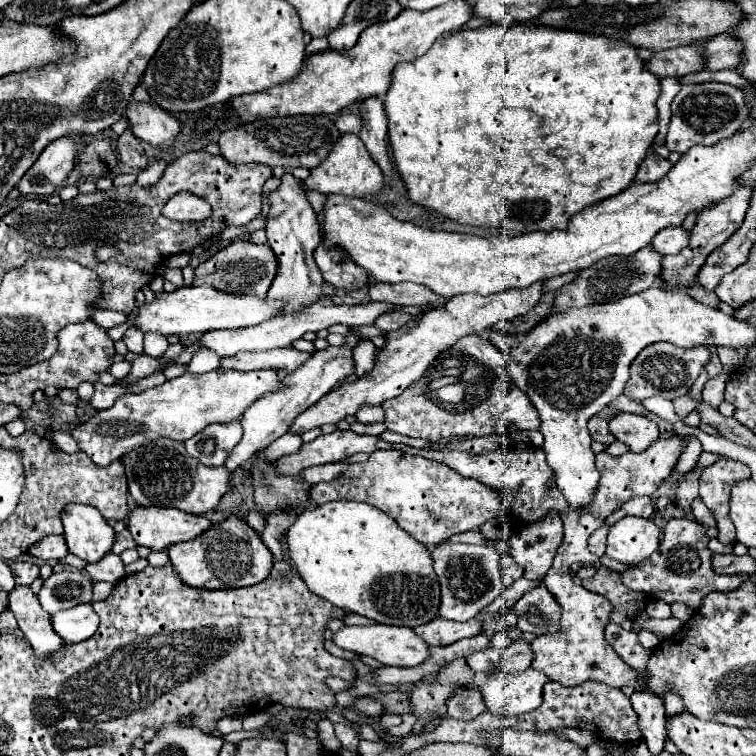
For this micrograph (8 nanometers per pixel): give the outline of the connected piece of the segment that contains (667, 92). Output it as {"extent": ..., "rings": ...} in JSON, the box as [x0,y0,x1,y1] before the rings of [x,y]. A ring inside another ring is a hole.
{"extent":[653,77,681,149],"rings":[[[665,77],[661,79],[661,95],[657,99],[657,113],[659,113],[659,133],[655,137],[655,143],[653,143],[653,149],[655,147],[663,147],[665,145],[665,137],[667,137],[667,129],[669,129],[669,119],[671,119],[671,101],[673,97],[681,91],[681,85],[677,79],[671,79],[671,77]]]}

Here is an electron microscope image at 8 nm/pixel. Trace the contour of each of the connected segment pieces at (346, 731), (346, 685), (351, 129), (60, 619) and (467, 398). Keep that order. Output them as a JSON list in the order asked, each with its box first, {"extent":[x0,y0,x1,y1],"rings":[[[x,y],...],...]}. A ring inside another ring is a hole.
[{"extent":[334,723,359,753],"rings":[[[334,723],[335,734],[344,749],[348,749],[353,753],[358,753],[358,743],[359,739],[355,731],[349,727],[342,725],[341,723]]]},{"extent":[327,677,353,693],"rings":[[[329,677],[327,679],[327,687],[333,691],[333,693],[339,693],[339,691],[347,691],[353,687],[353,681],[345,681],[345,679],[339,679],[339,677]]]},{"extent":[333,113,361,133],"rings":[[[339,113],[339,115],[335,115],[333,121],[337,123],[335,127],[337,127],[341,133],[357,133],[359,127],[361,127],[359,115],[351,115],[351,113]]]},{"extent":[51,605,99,643],"rings":[[[77,605],[51,615],[51,625],[65,643],[79,643],[97,631],[99,617],[91,605]]]},{"extent":[381,335,511,441],"rings":[[[467,335],[467,337],[459,339],[453,347],[445,349],[431,361],[431,365],[427,367],[427,371],[423,373],[423,377],[419,381],[409,385],[399,397],[393,397],[381,405],[385,409],[385,427],[389,431],[395,431],[401,435],[429,439],[429,441],[455,437],[455,435],[483,437],[483,435],[491,435],[491,433],[503,433],[509,425],[507,425],[507,421],[503,421],[503,415],[497,413],[497,403],[511,389],[511,381],[507,381],[507,375],[503,373],[505,365],[507,365],[505,355],[489,339],[483,339],[479,335]],[[447,375],[457,377],[457,385],[447,385],[441,389],[433,389],[429,385],[431,381],[447,377]]]}]

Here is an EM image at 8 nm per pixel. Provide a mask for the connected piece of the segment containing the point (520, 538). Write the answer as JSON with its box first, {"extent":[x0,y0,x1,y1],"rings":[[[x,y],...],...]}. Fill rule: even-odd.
{"extent":[511,511,563,579],"rings":[[[553,511],[543,521],[523,527],[511,537],[511,555],[525,569],[527,579],[541,579],[553,563],[555,551],[563,539],[563,525]]]}

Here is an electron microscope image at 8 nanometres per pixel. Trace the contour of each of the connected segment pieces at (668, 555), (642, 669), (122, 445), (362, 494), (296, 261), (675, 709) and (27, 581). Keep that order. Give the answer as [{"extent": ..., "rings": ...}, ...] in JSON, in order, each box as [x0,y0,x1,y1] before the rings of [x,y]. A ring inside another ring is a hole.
[{"extent":[621,517,741,609],"rings":[[[687,517],[671,519],[663,529],[663,539],[657,551],[649,559],[643,559],[641,563],[621,571],[621,583],[631,591],[647,593],[655,599],[663,599],[669,605],[679,601],[689,605],[691,609],[697,609],[707,593],[733,591],[741,583],[737,575],[715,575],[715,571],[711,569],[713,551],[707,547],[707,543],[709,537],[701,523]]]},{"extent":[605,623,651,683],"rings":[[[609,623],[605,627],[605,637],[611,643],[611,647],[617,651],[617,655],[631,669],[635,669],[639,673],[639,683],[645,683],[647,675],[649,675],[647,663],[649,663],[651,651],[639,643],[639,639],[633,631],[625,631],[621,625],[615,625],[615,623]]]},{"extent":[69,369,281,467],"rings":[[[259,369],[259,371],[247,371],[247,373],[241,373],[241,371],[227,371],[227,373],[209,371],[209,373],[203,373],[203,375],[185,373],[185,375],[177,377],[177,379],[165,381],[163,385],[145,389],[141,393],[127,393],[127,395],[119,397],[113,407],[97,411],[87,421],[69,425],[69,433],[77,441],[79,449],[85,451],[93,459],[95,465],[107,467],[111,461],[121,459],[129,451],[133,451],[133,449],[137,449],[141,445],[147,445],[147,443],[151,443],[155,439],[167,437],[167,439],[173,439],[173,441],[187,441],[195,433],[203,431],[211,423],[229,423],[229,421],[235,421],[235,419],[239,419],[243,415],[243,411],[253,401],[257,401],[265,393],[275,391],[279,387],[281,387],[281,379],[279,379],[277,371],[273,371],[273,369]]]},{"extent":[309,449,503,547],"rings":[[[397,449],[371,453],[365,463],[351,465],[341,477],[313,485],[309,495],[315,505],[323,505],[333,499],[371,503],[425,547],[435,547],[457,533],[479,529],[485,521],[495,519],[499,515],[499,505],[503,505],[503,497],[499,497],[499,493],[489,491],[475,479],[465,479],[439,461]]]},{"extent":[265,173,325,315],"rings":[[[285,173],[281,187],[269,193],[269,203],[271,209],[265,231],[267,231],[267,245],[273,249],[277,257],[277,273],[267,291],[267,299],[285,301],[283,309],[279,309],[279,315],[289,315],[303,311],[305,307],[319,301],[321,287],[325,281],[319,269],[315,269],[313,253],[321,243],[321,227],[317,223],[317,213],[303,197],[303,189],[299,189],[299,181],[291,177],[291,173]]]},{"extent":[663,689,685,717],"rings":[[[669,689],[669,693],[665,693],[663,701],[665,701],[665,714],[667,717],[681,713],[685,709],[685,703],[681,701],[681,697],[675,695],[671,689]]]},{"extent":[9,561,39,585],"rings":[[[15,561],[9,567],[11,567],[11,573],[19,585],[31,585],[39,577],[39,565],[35,565],[35,563]]]}]

